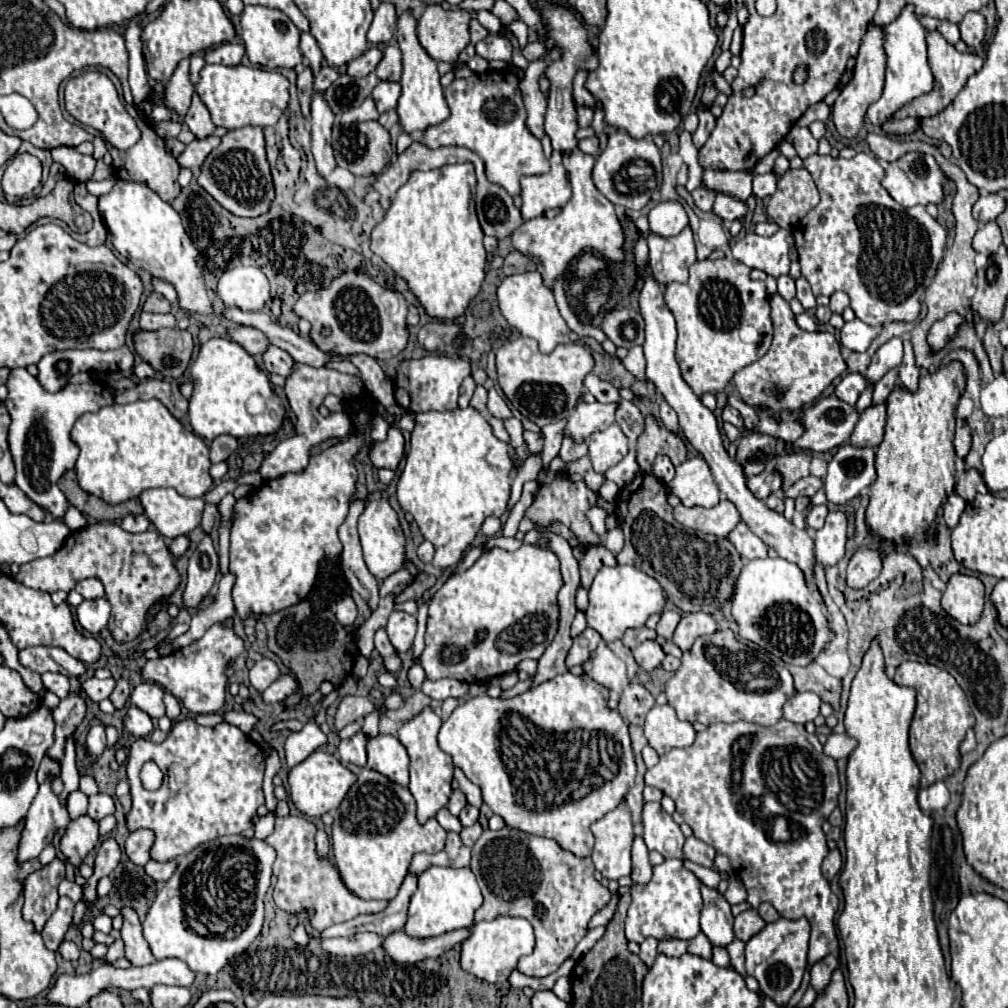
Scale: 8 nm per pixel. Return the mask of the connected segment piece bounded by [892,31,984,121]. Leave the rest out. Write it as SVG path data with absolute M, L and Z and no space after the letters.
M928 31L926 43L928 43L928 63L930 63L930 69L932 69L932 75L934 75L934 87L932 87L932 91L916 97L910 103L906 103L904 107L900 107L892 115L892 121L900 121L900 119L906 119L906 117L914 117L914 115L918 115L918 119L936 115L938 111L942 111L944 107L948 107L954 101L954 97L964 89L968 77L974 75L976 71L980 71L982 65L984 65L984 61L978 55L956 51L954 45L950 45L938 31Z

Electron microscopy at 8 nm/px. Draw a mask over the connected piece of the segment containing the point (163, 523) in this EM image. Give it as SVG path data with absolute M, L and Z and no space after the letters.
M146 489L140 495L146 517L164 537L178 537L200 525L204 501L182 497L176 489Z

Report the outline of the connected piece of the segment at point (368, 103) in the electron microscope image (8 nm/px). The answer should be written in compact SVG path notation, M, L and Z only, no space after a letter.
M368 97L360 107L354 107L354 109L343 113L341 125L352 125L358 121L377 121L379 116L376 107L374 107L374 101Z

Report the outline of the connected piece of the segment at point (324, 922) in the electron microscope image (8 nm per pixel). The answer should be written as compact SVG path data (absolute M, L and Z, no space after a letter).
M276 817L276 829L266 839L268 845L276 849L276 861L272 865L272 873L276 877L276 885L272 891L274 903L286 913L302 913L314 911L310 917L310 927L322 931L334 923L350 921L358 915L380 913L388 907L388 901L366 901L356 897L346 889L336 865L330 857L320 857L316 853L316 825L304 817Z

